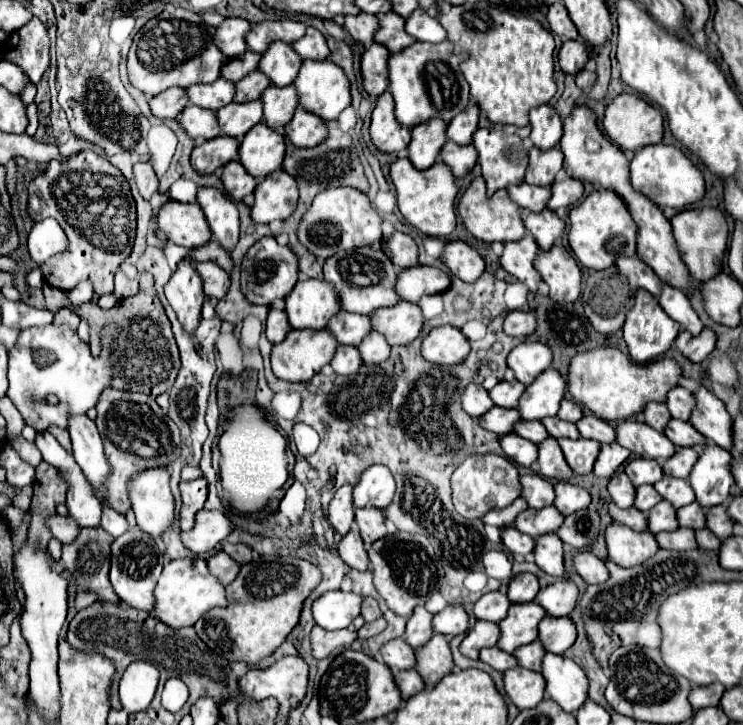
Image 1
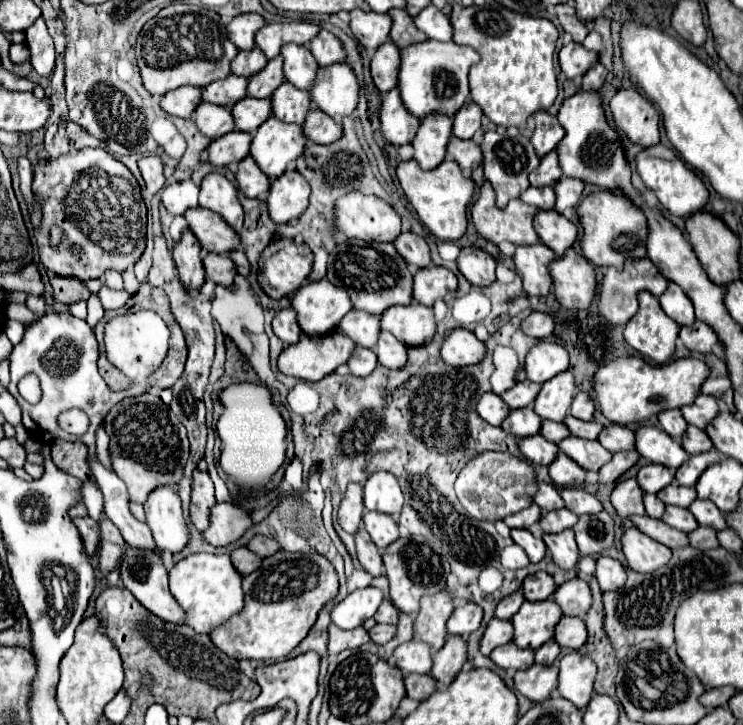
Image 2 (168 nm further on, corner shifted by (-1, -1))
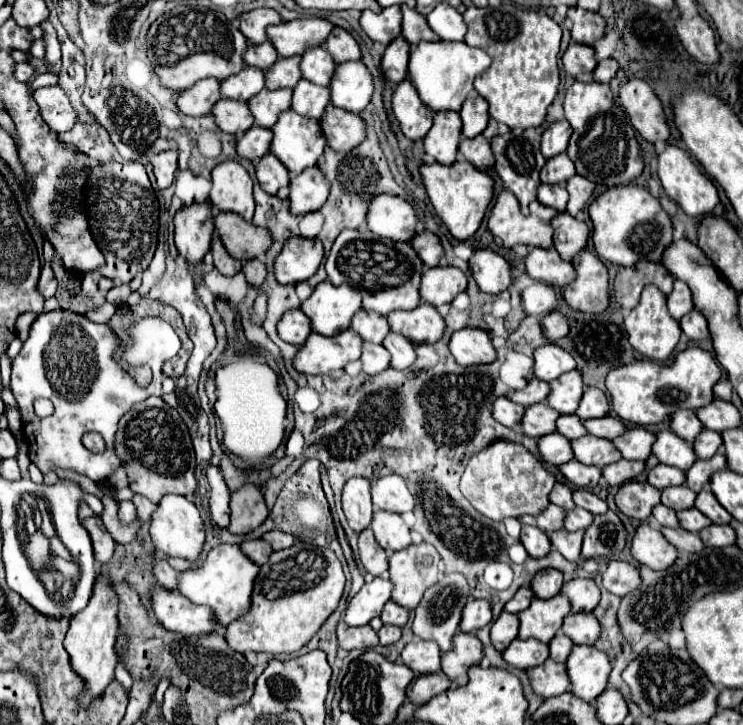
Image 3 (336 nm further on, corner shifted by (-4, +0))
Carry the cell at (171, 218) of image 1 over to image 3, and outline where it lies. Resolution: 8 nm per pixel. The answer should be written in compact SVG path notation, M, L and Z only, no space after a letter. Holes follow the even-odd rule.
M217 213L213 217L213 225L227 253L235 259L253 259L259 253L265 253L271 245L271 235L265 229L247 223L235 213Z

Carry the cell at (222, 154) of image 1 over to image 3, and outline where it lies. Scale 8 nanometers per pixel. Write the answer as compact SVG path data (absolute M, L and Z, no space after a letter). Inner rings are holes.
M253 125L245 135L237 137L235 151L237 151L239 157L245 157L251 163L257 163L267 153L269 141L271 141L271 131Z

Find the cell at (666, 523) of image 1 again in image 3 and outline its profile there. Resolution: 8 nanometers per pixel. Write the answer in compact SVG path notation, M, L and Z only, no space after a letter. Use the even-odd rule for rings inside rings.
M695 507L693 509L685 509L685 511L679 511L677 513L677 519L679 519L681 527L687 529L687 531L691 531L691 533L699 533L703 527L709 527L711 525L711 521L701 511L697 511Z

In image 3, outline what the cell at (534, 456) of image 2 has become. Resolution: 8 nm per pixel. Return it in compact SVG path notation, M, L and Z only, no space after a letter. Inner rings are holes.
M559 433L543 435L537 445L539 445L539 455L541 455L541 459L545 463L563 465L563 463L567 463L567 461L573 459L571 441L563 439L563 435L559 435Z

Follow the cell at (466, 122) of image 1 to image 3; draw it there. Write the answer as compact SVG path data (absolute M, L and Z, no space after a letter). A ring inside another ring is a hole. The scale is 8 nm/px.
M475 95L475 97L467 97L461 111L461 121L463 121L463 135L465 137L477 137L483 133L483 129L487 127L489 121L489 113L487 113L487 103L483 101L483 97Z

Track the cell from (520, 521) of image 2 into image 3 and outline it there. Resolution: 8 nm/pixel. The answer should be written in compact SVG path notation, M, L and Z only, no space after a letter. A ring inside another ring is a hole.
M549 505L539 515L523 515L523 517L519 517L519 521L521 521L521 525L533 525L549 535L563 527L563 515L565 515L565 511L561 507Z

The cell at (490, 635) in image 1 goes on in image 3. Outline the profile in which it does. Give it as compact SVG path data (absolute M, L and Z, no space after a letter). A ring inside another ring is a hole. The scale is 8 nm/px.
M503 611L499 615L499 619L491 627L491 643L493 643L493 647L497 651L505 651L509 647L509 643L517 637L517 631L519 631L517 615Z

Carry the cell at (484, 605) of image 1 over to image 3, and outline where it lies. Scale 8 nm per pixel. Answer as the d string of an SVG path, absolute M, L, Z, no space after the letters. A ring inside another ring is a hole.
M521 587L521 589L513 595L513 599L507 601L505 611L507 611L507 613L521 613L525 607L529 607L531 599L533 599L533 591L531 591L529 587Z

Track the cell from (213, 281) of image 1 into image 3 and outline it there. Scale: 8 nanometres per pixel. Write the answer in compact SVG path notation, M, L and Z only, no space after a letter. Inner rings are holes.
M213 239L211 255L213 255L213 263L215 263L219 273L223 273L227 277L233 277L233 275L237 275L241 271L241 261L227 255L227 251L225 251L223 243L219 243L219 239Z

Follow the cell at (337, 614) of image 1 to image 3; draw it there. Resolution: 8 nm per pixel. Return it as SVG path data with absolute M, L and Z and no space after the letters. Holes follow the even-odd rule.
M375 577L371 583L365 583L361 591L349 601L343 621L351 627L367 625L373 617L379 617L383 605L391 599L391 581Z

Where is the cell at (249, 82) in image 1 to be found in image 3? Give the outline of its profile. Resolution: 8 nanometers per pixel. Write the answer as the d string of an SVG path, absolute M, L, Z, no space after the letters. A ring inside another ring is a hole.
M299 55L283 59L279 57L267 71L265 71L265 89L285 89L295 87L295 83L301 79L299 75Z

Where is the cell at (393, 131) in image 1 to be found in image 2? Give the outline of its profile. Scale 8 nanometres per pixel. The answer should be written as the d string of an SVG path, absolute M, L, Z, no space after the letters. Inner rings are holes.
M398 88L384 94L380 108L380 130L384 138L394 146L402 146L414 140L418 128L420 120L404 108Z

